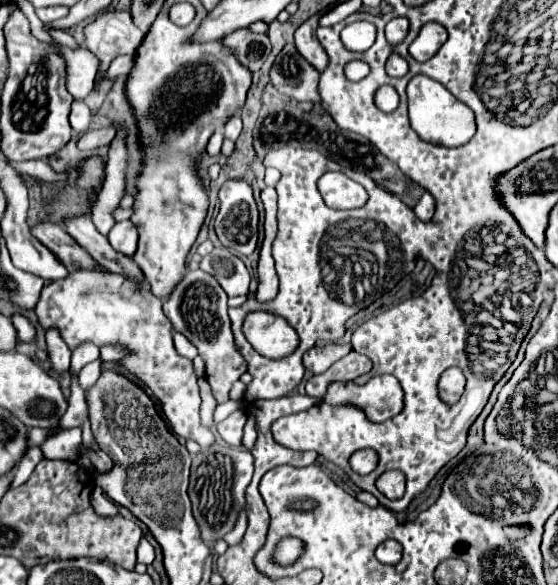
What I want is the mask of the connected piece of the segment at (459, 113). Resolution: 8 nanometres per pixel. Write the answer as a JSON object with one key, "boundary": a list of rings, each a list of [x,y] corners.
{"boundary":[[[417,75],[409,81],[407,85],[407,95],[409,95],[409,119],[411,119],[411,127],[415,129],[415,133],[433,143],[433,145],[443,145],[443,147],[457,147],[467,143],[473,135],[475,135],[475,115],[459,101],[455,99],[441,83],[425,77],[425,75]]]}

